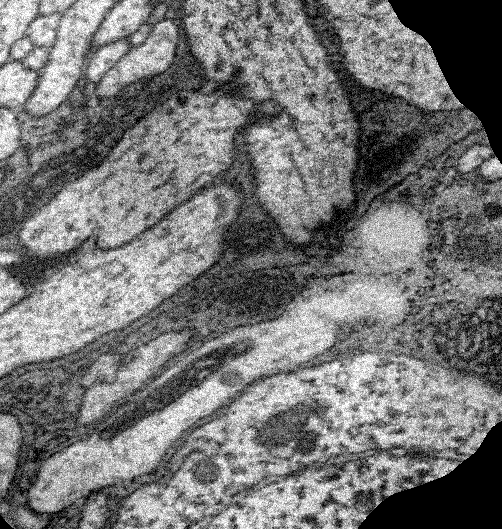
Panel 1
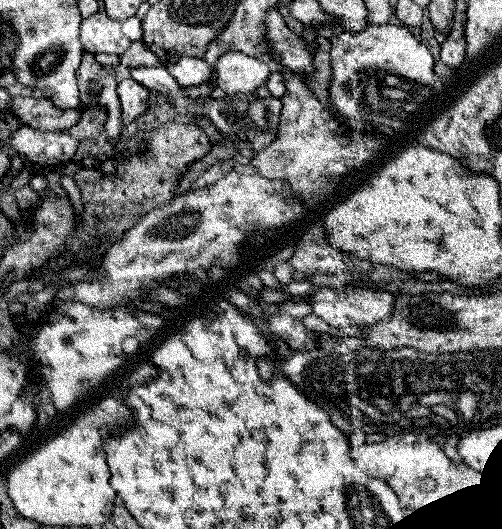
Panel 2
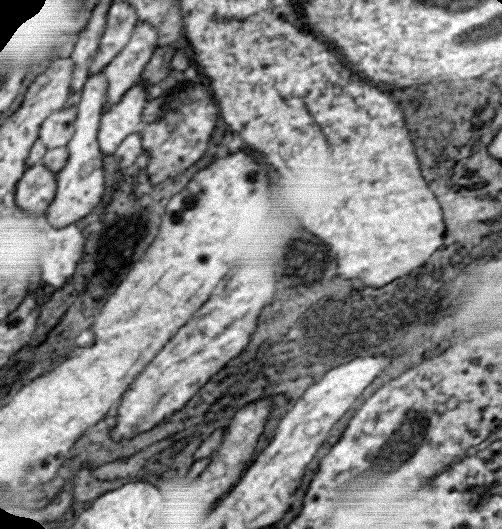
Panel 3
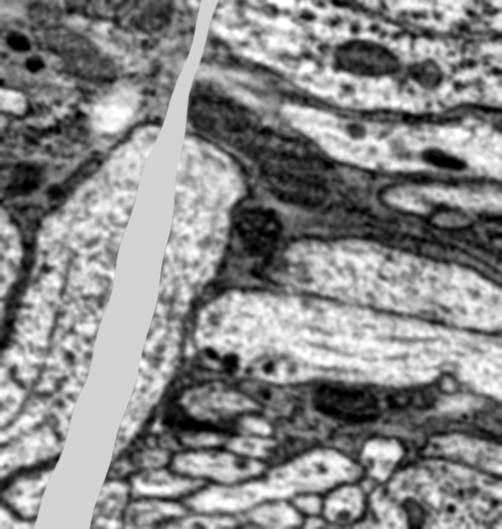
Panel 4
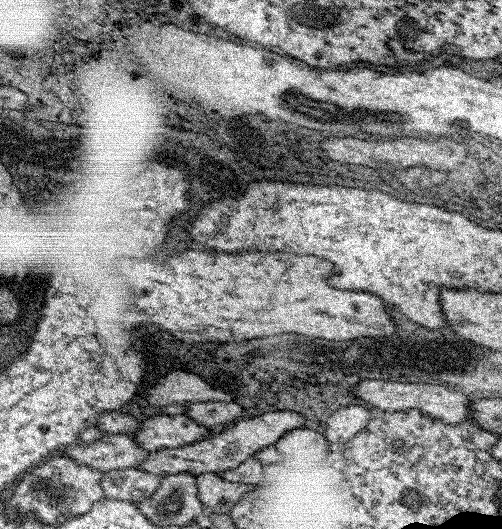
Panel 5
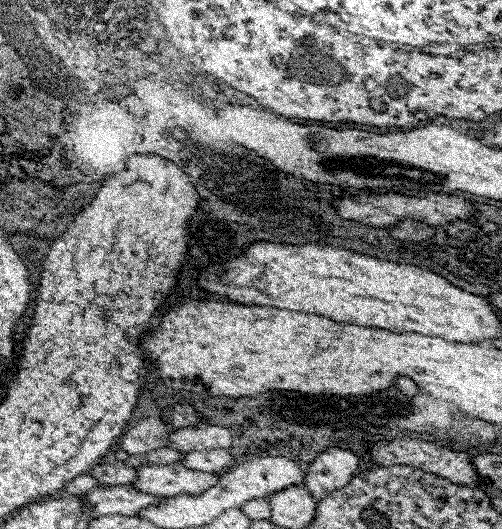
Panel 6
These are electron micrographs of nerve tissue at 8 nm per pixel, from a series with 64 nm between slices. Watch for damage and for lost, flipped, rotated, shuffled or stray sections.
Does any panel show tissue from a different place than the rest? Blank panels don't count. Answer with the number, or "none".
2

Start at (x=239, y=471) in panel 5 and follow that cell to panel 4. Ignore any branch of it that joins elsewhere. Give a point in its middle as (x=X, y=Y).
(x=280, y=516)

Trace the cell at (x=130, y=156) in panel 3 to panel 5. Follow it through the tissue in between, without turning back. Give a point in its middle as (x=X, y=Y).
(x=207, y=414)

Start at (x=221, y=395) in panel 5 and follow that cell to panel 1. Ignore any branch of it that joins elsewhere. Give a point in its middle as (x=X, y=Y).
(x=155, y=54)

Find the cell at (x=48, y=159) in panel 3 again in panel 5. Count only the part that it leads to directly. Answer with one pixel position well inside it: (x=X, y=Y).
(x=269, y=455)

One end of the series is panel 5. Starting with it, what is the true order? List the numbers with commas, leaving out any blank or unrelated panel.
5, 1, 6, 4, 3

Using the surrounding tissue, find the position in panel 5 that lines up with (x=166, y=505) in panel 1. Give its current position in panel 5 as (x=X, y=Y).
(x=461, y=32)

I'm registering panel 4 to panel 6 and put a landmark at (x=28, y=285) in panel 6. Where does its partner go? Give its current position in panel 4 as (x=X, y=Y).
(x=21, y=252)

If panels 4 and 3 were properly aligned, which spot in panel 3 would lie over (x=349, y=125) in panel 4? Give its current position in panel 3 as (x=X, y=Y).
(x=355, y=392)

